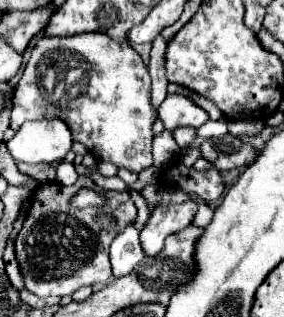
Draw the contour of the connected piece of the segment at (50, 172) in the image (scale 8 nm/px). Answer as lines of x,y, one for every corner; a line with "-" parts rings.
16,163
16,165
18,165
18,171
20,173
30,175
30,177
34,177
40,183
50,183
56,177
56,169
52,165
48,165
48,163
38,163
38,165
32,165
32,163

